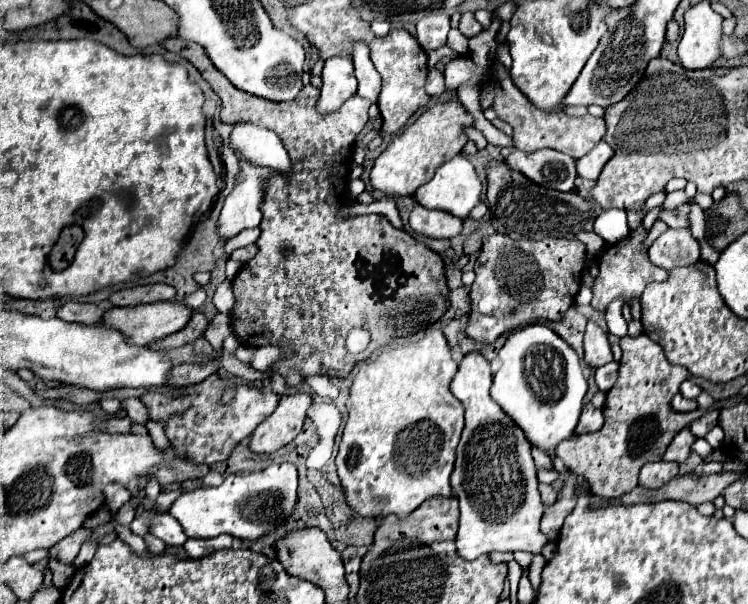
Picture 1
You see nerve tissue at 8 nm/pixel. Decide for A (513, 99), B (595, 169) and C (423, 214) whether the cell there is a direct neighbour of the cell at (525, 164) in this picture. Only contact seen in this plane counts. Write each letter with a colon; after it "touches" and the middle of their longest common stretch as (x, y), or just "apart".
A: touches (549, 148)
B: touches (575, 169)
C: apart

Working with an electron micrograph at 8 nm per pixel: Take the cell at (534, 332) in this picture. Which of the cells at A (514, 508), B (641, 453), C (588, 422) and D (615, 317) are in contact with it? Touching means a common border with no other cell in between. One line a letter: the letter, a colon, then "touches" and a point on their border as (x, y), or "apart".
A: touches (507, 413)
B: touches (564, 439)
C: touches (578, 418)
D: apart

